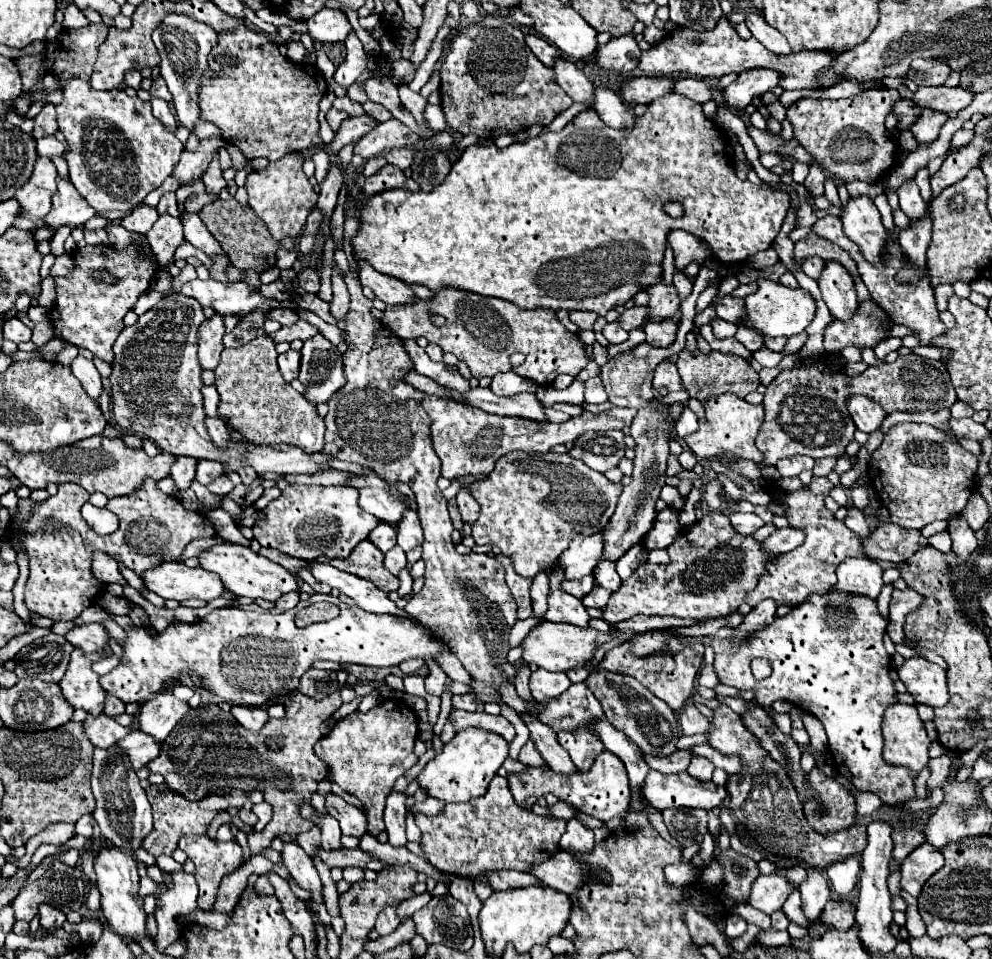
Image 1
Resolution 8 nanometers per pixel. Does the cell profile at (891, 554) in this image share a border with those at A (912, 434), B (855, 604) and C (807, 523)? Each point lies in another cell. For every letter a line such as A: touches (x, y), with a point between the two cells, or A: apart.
A: touches (903, 526)
B: apart
C: touches (864, 548)

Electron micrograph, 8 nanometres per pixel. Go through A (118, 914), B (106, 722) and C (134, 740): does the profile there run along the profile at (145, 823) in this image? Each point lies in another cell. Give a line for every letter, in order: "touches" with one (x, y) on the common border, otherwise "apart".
A: touches (119, 847)
B: touches (104, 748)
C: touches (126, 757)

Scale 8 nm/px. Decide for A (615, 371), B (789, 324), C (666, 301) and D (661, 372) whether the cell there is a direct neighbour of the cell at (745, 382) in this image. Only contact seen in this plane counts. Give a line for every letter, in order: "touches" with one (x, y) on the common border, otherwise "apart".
A: touches (685, 341)
B: apart
C: apart
D: touches (679, 376)

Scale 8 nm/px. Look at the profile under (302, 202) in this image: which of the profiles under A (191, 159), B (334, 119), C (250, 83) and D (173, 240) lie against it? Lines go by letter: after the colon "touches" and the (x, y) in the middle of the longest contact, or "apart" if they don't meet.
A: apart
B: apart
C: touches (285, 154)
D: apart

